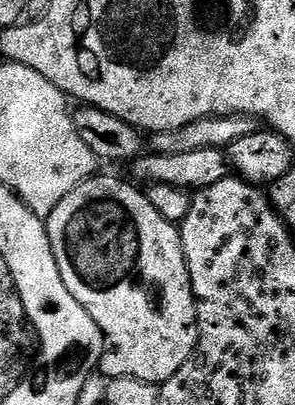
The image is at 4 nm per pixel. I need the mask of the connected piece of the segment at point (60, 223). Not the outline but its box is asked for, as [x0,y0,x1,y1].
[46,174,196,385]

